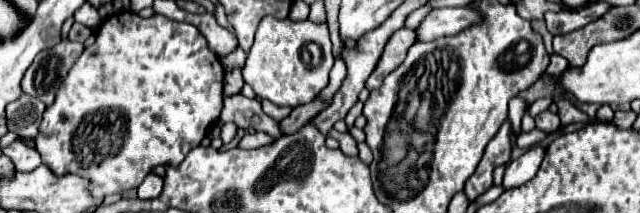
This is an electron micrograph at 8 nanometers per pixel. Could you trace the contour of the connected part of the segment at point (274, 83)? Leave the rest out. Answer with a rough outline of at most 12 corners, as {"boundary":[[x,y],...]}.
{"boundary":[[265,16],[243,80],[277,106],[327,84],[327,24]]}

